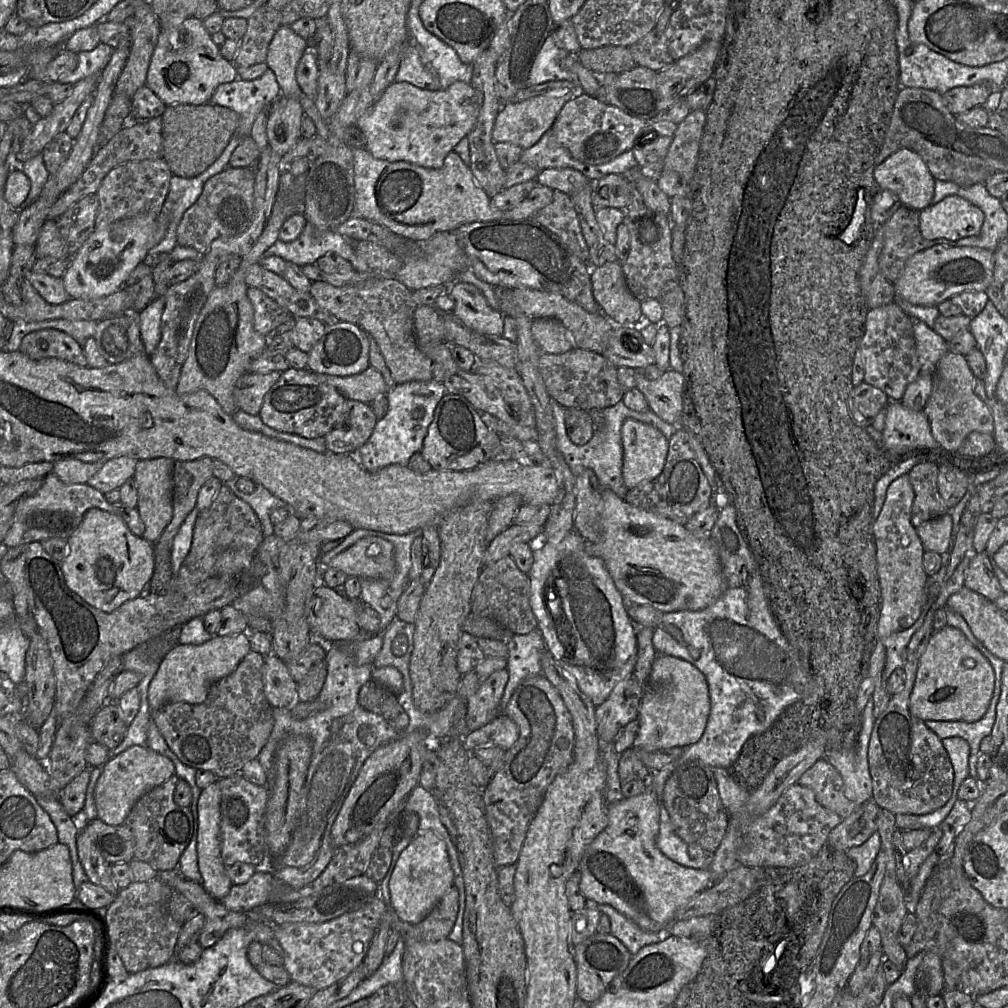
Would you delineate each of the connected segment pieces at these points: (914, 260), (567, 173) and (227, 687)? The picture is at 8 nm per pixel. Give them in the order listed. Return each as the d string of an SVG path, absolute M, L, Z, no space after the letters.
M933 246L915 253L904 267L901 277L893 284L895 294L914 305L934 306L949 300L962 292L986 291L989 287L994 269L994 251L983 248Z
M550 168L539 172L536 177L536 183L537 185L547 186L553 190L561 191L572 197L585 187L589 181L581 171L576 169Z
M251 650L231 674L211 685L205 701L201 704L169 702L151 712L151 720L183 764L197 770L210 771L220 779L240 773L247 761L258 757L273 727L272 707L263 689L263 660L261 654Z

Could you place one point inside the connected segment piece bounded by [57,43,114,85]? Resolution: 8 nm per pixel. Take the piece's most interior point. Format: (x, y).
(90, 63)

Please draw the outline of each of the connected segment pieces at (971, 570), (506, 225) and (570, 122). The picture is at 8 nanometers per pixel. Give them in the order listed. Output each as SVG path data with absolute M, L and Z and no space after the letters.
M985 552L976 553L966 569L964 586L994 602L1003 590L992 568L992 560Z
M532 218L523 220L500 219L488 222L464 224L453 230L457 241L468 259L468 270L476 278L493 287L531 288L553 292L582 306L591 313L602 313L592 290L592 267L587 261L580 259L569 246L554 232Z
M588 94L569 100L560 110L551 129L557 142L571 156L586 164L600 165L633 148L650 121L629 116L619 108L603 103Z

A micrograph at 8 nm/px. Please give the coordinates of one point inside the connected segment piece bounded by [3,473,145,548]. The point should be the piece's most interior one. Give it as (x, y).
(56, 510)

